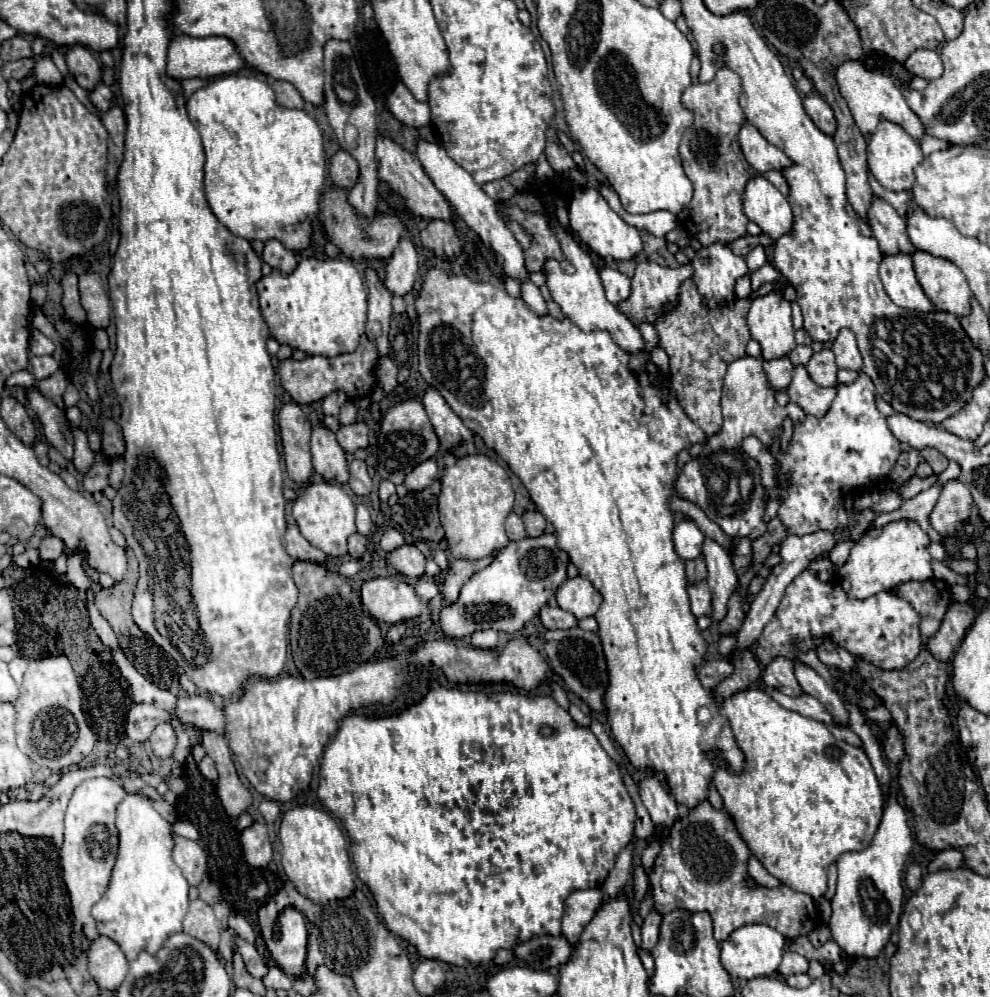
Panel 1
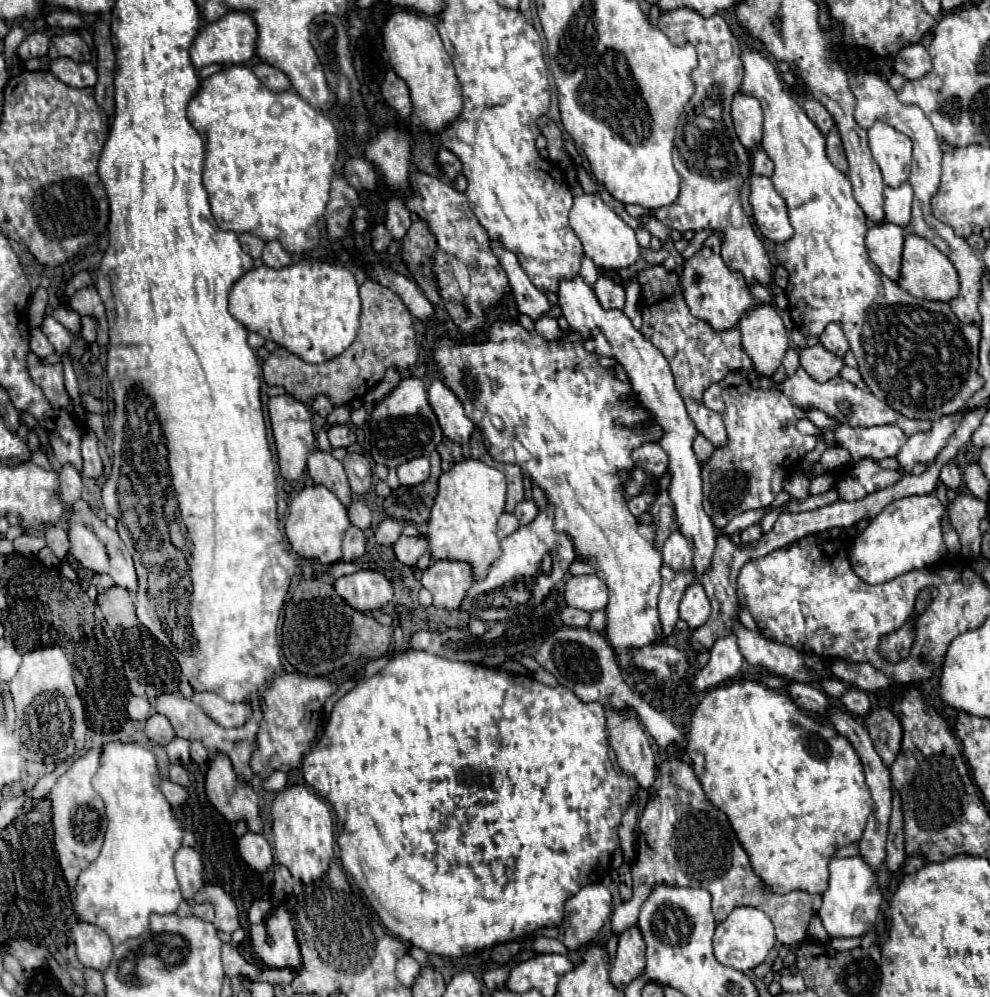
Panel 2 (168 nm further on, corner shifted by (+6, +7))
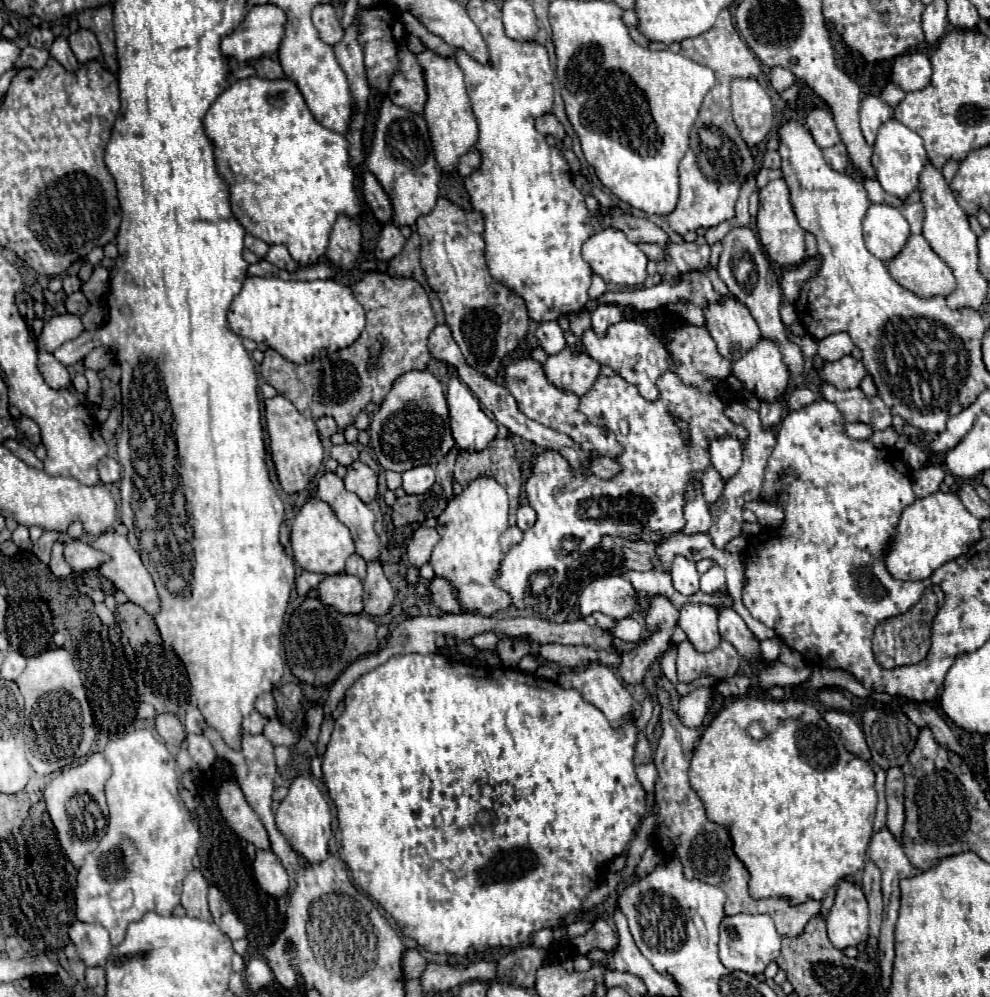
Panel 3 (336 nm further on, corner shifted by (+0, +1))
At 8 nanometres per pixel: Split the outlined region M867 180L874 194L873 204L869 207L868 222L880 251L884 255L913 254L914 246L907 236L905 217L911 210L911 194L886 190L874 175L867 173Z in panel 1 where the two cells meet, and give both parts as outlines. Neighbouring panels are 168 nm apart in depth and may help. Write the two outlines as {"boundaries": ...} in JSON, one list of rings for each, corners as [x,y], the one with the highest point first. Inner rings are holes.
{"boundaries":[[[[870,172],[867,173],[867,180],[875,197],[881,198],[882,201],[893,206],[900,217],[907,217],[908,210],[911,210],[913,205],[909,191],[897,193],[892,192],[892,190],[886,190]]],[[[874,197],[867,224],[884,255],[911,255],[915,252],[907,236],[905,217],[900,217],[895,208],[881,198]]]]}

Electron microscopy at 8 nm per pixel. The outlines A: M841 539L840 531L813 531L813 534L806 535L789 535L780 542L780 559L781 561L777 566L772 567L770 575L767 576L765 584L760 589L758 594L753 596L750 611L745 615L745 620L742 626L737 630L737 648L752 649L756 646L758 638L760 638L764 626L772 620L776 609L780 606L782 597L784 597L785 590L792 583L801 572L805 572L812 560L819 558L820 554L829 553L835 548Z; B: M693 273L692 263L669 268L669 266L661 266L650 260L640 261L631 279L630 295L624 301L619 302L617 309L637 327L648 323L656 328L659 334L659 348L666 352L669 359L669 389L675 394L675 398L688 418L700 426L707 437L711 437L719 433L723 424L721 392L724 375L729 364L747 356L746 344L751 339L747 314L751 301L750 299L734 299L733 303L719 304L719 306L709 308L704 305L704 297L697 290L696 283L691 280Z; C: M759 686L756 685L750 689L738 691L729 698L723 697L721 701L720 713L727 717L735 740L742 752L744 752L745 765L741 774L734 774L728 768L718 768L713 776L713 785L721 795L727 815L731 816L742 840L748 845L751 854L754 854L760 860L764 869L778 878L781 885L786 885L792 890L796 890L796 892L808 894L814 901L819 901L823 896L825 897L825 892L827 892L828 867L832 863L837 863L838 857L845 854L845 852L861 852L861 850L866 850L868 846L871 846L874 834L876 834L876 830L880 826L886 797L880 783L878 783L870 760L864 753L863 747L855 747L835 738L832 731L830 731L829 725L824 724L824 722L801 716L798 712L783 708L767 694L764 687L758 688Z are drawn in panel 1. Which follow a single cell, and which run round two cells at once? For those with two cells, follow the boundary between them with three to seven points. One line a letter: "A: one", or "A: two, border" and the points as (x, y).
A: one
B: two, border (690, 279), (688, 278), (679, 287), (679, 301), (666, 313), (663, 313), (653, 324)
C: one

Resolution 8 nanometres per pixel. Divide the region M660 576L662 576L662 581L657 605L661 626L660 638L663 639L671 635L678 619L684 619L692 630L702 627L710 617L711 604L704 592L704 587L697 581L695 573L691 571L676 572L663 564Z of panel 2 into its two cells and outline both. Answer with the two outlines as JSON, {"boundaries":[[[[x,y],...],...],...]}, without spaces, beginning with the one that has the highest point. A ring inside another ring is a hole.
{"boundaries":[[[[662,565],[661,590],[658,597],[658,616],[660,620],[660,638],[671,635],[679,619],[680,600],[689,585],[697,581],[695,573],[691,571],[676,572],[667,565]]],[[[699,581],[689,585],[679,606],[679,619],[684,619],[690,629],[702,627],[711,614],[711,604]]]]}

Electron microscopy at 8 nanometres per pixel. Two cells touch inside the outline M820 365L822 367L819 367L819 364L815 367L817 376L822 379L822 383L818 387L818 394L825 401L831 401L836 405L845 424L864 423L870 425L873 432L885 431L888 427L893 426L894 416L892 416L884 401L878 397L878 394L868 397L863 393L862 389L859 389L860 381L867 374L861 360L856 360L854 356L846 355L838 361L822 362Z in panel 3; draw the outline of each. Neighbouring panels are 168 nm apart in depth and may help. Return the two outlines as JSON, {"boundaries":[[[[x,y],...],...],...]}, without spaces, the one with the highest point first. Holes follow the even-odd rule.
{"boundaries":[[[[846,355],[838,361],[822,362],[816,365],[817,376],[822,382],[829,383],[835,389],[846,390],[859,387],[860,381],[867,374],[862,366],[861,360],[856,360],[854,356]]],[[[822,382],[818,390],[821,398],[836,405],[845,424],[864,423],[870,425],[873,432],[893,426],[894,416],[878,394],[868,397],[859,387],[839,390],[826,382]]]]}

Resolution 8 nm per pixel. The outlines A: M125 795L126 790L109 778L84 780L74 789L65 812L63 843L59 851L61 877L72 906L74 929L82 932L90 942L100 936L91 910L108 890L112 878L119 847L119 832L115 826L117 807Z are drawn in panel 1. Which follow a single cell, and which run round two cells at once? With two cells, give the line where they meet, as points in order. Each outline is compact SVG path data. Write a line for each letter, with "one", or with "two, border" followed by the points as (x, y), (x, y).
A: one

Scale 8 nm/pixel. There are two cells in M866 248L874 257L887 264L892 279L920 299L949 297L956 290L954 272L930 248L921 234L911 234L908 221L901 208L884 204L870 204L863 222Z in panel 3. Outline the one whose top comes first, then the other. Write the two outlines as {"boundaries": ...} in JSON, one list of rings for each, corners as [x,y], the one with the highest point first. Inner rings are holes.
{"boundaries":[[[[870,204],[864,217],[863,235],[869,253],[887,264],[904,249],[911,232],[901,208]]],[[[911,234],[904,249],[892,261],[889,261],[887,266],[892,279],[920,299],[938,296],[946,298],[956,290],[957,282],[954,272],[934,253],[921,234]]]]}

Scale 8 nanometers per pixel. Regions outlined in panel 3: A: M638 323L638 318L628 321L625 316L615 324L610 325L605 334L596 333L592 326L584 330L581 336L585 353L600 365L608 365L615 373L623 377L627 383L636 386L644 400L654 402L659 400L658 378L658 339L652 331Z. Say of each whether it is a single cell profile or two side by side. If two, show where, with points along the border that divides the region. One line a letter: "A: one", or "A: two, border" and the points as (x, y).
A: one

